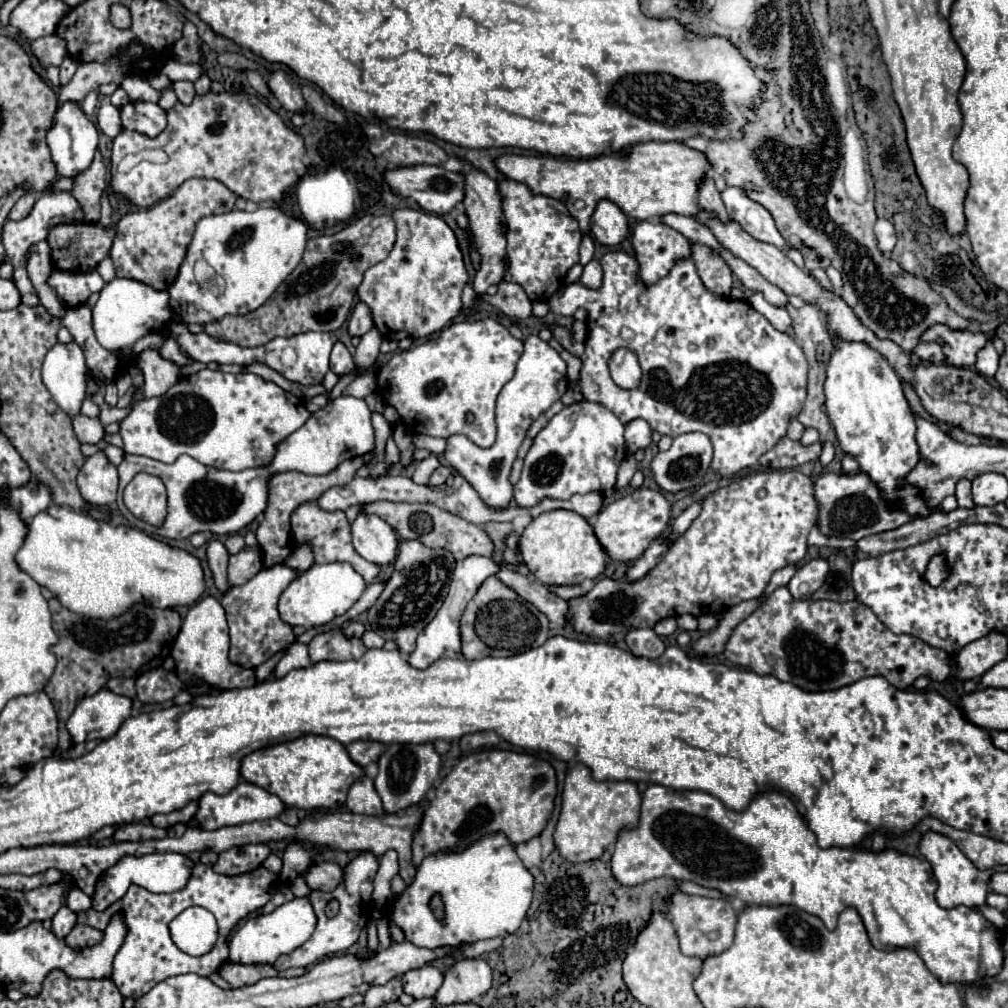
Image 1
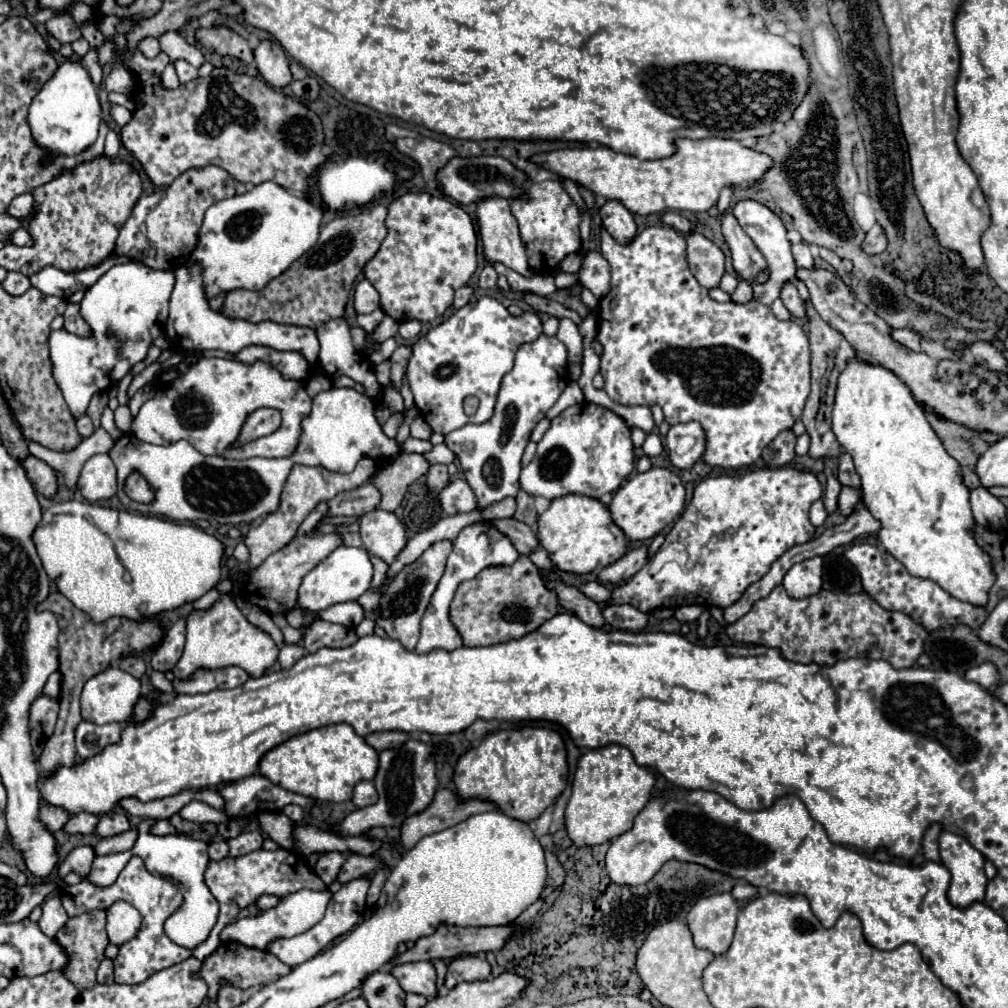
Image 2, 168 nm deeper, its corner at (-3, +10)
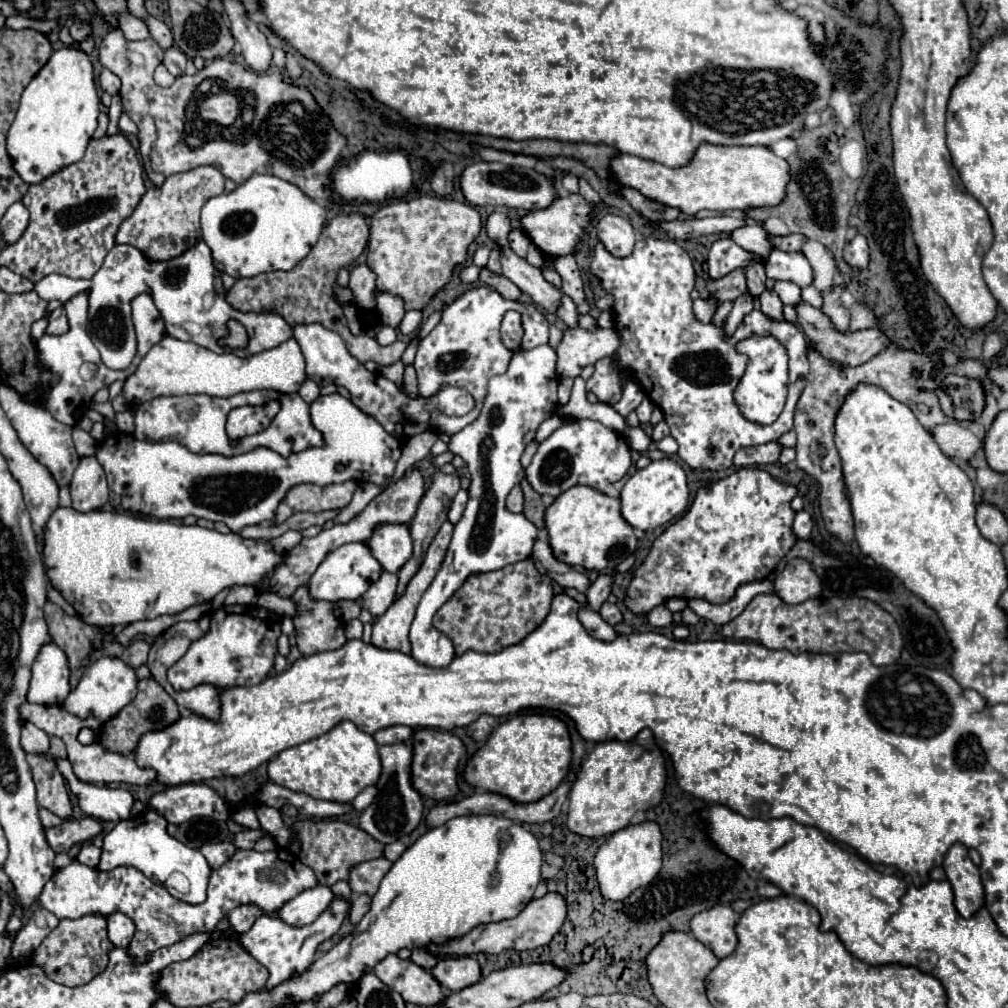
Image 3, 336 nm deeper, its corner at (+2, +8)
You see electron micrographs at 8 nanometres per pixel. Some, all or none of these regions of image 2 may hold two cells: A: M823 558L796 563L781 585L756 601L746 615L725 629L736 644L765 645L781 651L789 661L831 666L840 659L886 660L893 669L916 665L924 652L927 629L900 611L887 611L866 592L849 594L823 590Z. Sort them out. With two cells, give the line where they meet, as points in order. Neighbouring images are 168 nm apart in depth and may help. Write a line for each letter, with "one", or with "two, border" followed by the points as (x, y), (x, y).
A: two, border (782, 584), (785, 592), (796, 599), (810, 596), (821, 590)

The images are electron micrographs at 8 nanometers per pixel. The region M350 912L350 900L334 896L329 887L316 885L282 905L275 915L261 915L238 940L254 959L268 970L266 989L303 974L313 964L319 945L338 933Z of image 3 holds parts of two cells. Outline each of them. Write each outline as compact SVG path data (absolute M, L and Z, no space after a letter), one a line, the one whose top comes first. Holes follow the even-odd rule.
M318 884L287 901L275 915L287 925L310 925L327 910L333 899L334 893L331 889Z
M337 895L334 896L327 910L323 911L319 918L310 925L287 925L276 915L264 914L255 920L249 931L240 934L238 940L248 954L251 954L268 970L268 981L265 988L272 989L279 983L286 982L286 979L303 974L303 971L313 964L315 951L317 951L319 945L338 933L349 912L350 900Z

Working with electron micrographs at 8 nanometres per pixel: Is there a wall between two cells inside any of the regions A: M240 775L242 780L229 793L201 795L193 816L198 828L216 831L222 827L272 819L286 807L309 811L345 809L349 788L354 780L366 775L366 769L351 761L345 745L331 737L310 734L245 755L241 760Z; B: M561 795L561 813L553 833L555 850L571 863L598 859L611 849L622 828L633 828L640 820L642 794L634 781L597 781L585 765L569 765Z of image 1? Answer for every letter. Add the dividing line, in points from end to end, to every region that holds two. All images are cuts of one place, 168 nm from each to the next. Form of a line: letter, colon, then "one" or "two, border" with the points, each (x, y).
A: two, border (242, 780), (248, 780), (264, 788), (270, 794), (274, 794), (286, 806)
B: one

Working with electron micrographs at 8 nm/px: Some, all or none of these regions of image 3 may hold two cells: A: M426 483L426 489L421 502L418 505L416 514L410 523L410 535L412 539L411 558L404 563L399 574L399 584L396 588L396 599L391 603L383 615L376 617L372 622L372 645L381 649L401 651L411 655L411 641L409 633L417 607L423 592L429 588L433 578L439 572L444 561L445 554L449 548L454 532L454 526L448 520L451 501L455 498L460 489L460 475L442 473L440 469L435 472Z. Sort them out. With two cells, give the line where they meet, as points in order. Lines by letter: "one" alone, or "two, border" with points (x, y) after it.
A: two, border (448, 520), (438, 529), (426, 548), (418, 568), (406, 583), (402, 593), (396, 597)

